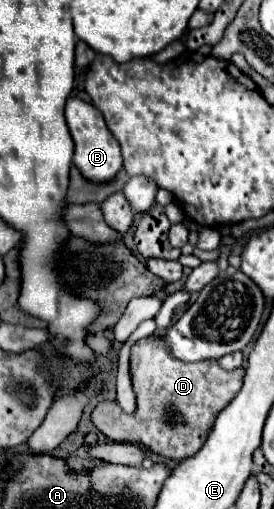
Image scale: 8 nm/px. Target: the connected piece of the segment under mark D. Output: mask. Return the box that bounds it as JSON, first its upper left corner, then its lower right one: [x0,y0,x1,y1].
[92,335,244,460]

